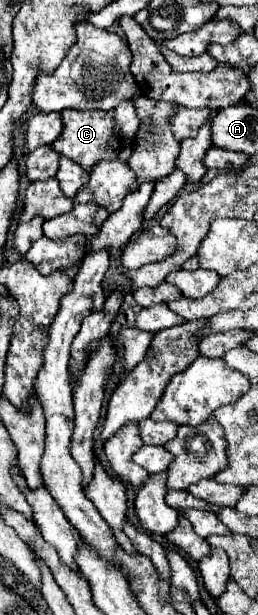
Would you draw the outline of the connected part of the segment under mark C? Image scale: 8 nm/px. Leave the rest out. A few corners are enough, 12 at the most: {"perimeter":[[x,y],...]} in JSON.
{"perimeter":[[62,110],[52,144],[86,172],[118,158],[112,112]]}

